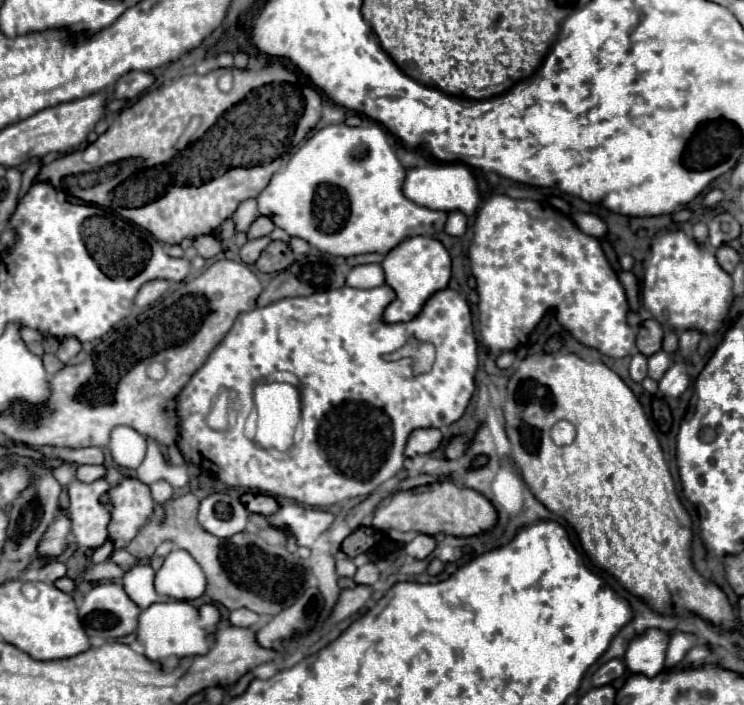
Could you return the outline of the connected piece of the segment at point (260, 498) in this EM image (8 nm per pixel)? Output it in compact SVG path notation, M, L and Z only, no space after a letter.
M248 491L246 495L242 495L242 503L246 505L246 509L250 513L258 513L258 515L264 515L264 517L276 513L276 509L278 509L276 499L270 497L270 495L262 495L262 493L250 493Z

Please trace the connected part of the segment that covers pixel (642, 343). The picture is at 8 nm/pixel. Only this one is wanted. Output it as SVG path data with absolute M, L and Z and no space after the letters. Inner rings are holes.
M648 319L644 323L640 323L638 327L638 335L636 335L636 347L642 355L650 357L652 353L660 351L662 347L662 335L664 335L664 329L662 325L656 321L656 319Z

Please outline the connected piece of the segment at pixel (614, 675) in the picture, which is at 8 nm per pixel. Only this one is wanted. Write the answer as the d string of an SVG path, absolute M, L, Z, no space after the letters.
M612 659L612 661L604 663L604 665L594 673L592 683L594 683L596 687L600 687L600 685L608 685L608 683L620 679L620 677L624 675L624 671L626 671L626 665L622 663L622 659Z

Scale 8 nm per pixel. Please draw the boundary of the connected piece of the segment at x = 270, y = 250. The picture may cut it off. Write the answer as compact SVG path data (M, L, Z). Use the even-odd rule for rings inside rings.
M272 241L262 251L262 255L254 263L254 267L262 273L278 273L278 271L284 271L286 267L290 267L292 263L294 263L292 249L282 241Z

